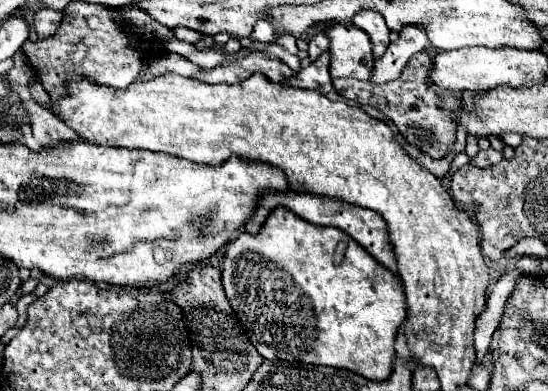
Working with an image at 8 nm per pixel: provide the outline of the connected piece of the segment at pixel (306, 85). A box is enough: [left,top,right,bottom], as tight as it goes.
[286,51,356,105]

